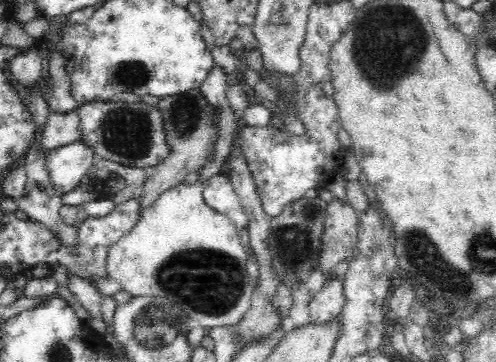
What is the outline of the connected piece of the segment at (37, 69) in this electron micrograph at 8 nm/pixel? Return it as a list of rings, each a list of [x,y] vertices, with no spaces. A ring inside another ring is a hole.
[[[31,48],[24,50],[18,56],[14,56],[12,60],[8,61],[10,74],[14,78],[13,80],[20,82],[24,88],[38,84],[38,81],[44,78],[42,77],[42,70],[44,70],[42,60],[44,58],[38,50]]]

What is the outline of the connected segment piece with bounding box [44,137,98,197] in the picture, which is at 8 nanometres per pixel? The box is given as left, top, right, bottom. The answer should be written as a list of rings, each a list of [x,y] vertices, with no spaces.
[[[83,137],[54,148],[44,161],[54,192],[61,197],[71,191],[97,159],[94,147],[84,143]]]

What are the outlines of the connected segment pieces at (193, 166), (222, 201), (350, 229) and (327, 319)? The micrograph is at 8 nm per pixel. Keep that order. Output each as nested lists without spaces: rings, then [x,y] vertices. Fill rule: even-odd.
[[[191,88],[186,92],[171,94],[160,98],[155,108],[161,114],[167,144],[167,157],[148,169],[148,178],[144,183],[140,202],[143,212],[152,206],[155,198],[166,189],[186,180],[188,174],[194,174],[208,164],[216,150],[216,142],[220,138],[220,113],[214,111],[212,103],[204,97],[200,88]]]
[[[217,174],[203,182],[202,194],[215,212],[226,216],[236,228],[241,237],[242,245],[247,253],[247,259],[252,263],[257,263],[258,256],[253,252],[249,244],[249,224],[248,217],[240,205],[240,200],[236,196],[233,184],[228,176]]]
[[[334,198],[327,204],[321,243],[321,260],[316,272],[324,274],[357,254],[359,214],[346,201]]]
[[[343,278],[327,283],[313,298],[310,298],[310,322],[319,326],[330,324],[341,315],[344,301]]]

